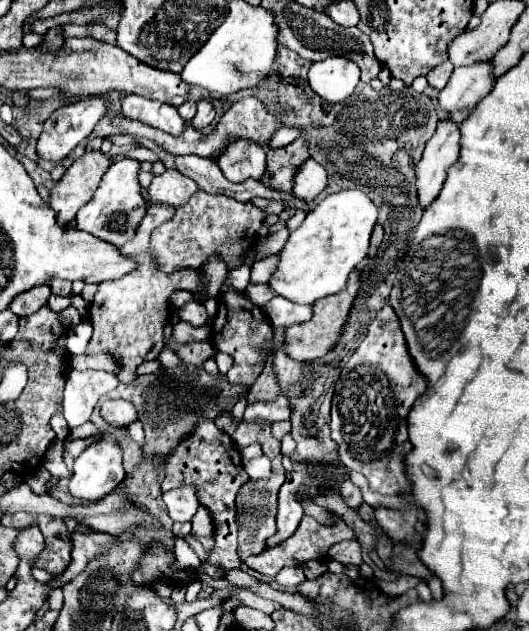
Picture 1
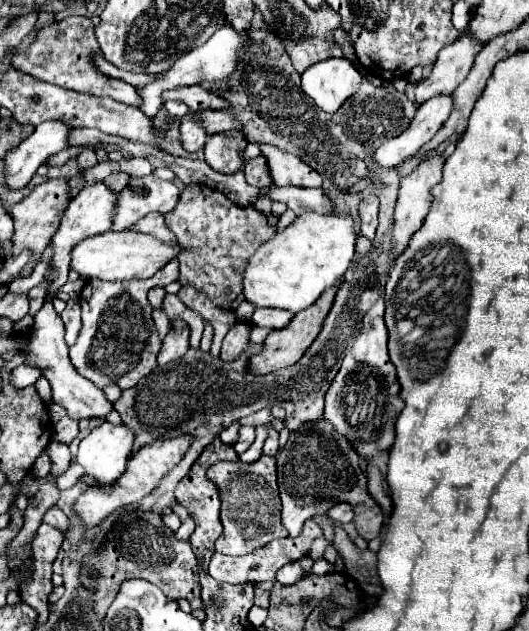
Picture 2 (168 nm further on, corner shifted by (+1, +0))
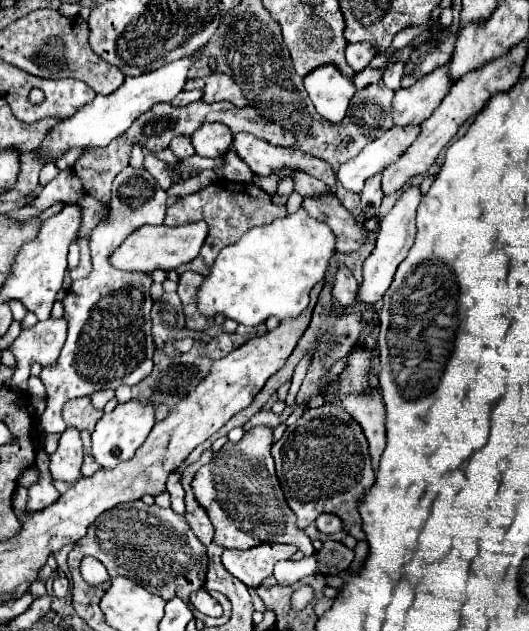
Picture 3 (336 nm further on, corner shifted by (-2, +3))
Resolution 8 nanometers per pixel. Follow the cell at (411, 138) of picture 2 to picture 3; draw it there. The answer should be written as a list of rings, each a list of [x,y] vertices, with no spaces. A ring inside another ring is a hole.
[[[420,124],[390,128],[380,138],[372,140],[356,158],[342,164],[336,178],[346,190],[362,192],[366,178],[380,174],[386,166],[396,162],[396,158],[400,158],[400,154],[416,140],[416,134],[420,134]]]

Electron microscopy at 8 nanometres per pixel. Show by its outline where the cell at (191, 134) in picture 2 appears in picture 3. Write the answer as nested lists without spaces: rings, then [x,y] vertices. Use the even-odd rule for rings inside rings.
[[[176,136],[176,138],[170,142],[170,148],[172,148],[172,152],[174,152],[180,160],[196,154],[196,150],[194,150],[194,146],[192,146],[192,140],[190,140],[188,136]]]

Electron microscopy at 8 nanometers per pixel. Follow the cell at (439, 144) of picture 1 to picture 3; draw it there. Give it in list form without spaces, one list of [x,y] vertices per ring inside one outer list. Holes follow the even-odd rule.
[[[408,186],[400,198],[396,200],[396,204],[392,206],[392,210],[388,212],[388,216],[384,216],[384,220],[380,222],[380,232],[378,232],[378,240],[376,240],[376,248],[372,250],[372,254],[368,256],[368,260],[364,262],[364,282],[360,284],[360,298],[368,304],[374,304],[378,300],[382,300],[384,292],[388,290],[394,272],[398,268],[398,264],[404,260],[404,256],[408,254],[408,250],[412,248],[412,242],[416,238],[416,208],[422,200],[422,192],[420,186]]]

